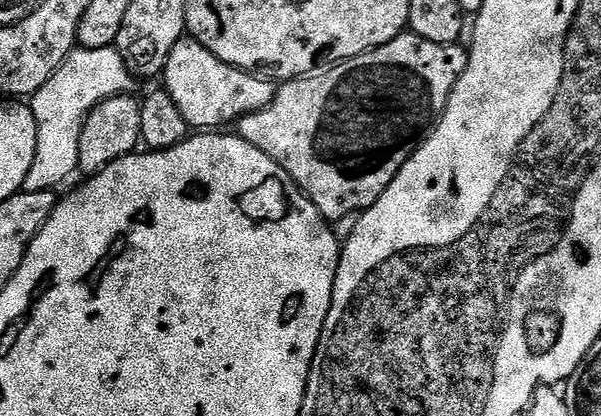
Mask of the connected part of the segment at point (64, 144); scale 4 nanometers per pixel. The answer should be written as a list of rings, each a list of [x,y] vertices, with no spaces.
[[[115,46],[84,50],[76,48],[70,56],[45,80],[45,84],[30,99],[29,105],[36,118],[37,156],[29,176],[25,176],[23,190],[55,190],[79,169],[79,137],[87,114],[105,100],[126,94],[132,88],[133,75],[127,70],[121,52]]]

